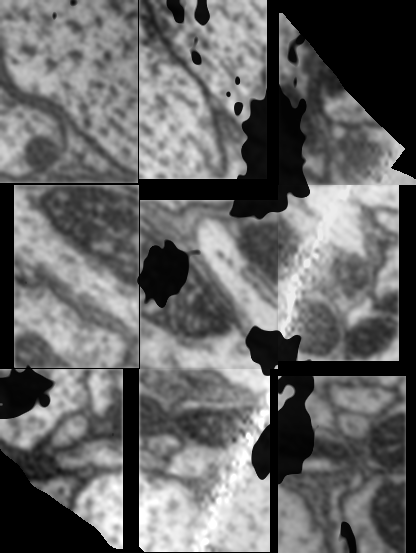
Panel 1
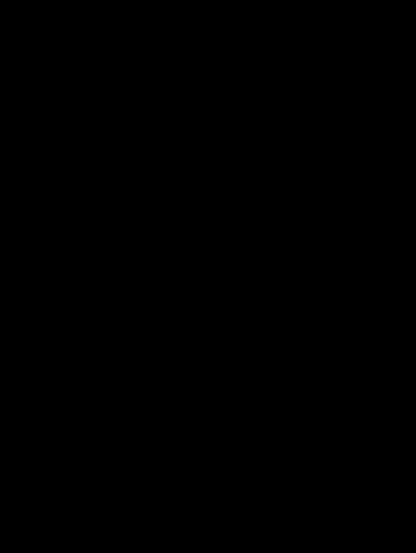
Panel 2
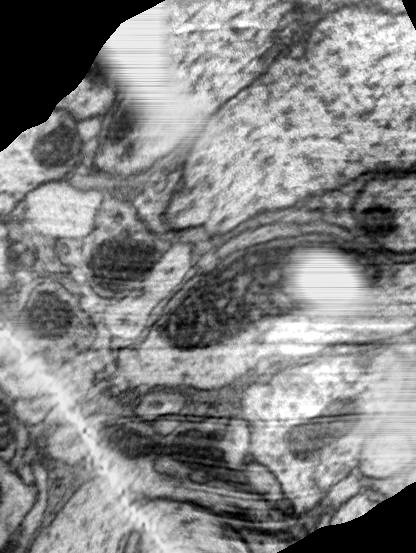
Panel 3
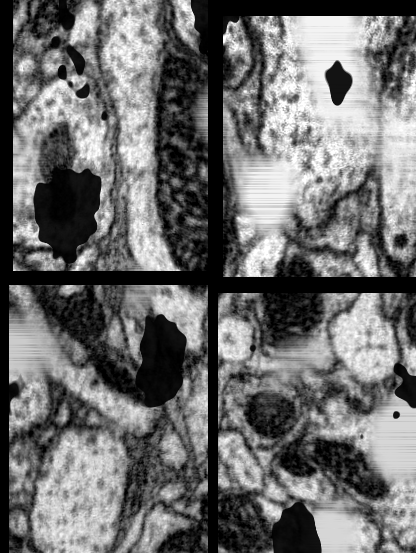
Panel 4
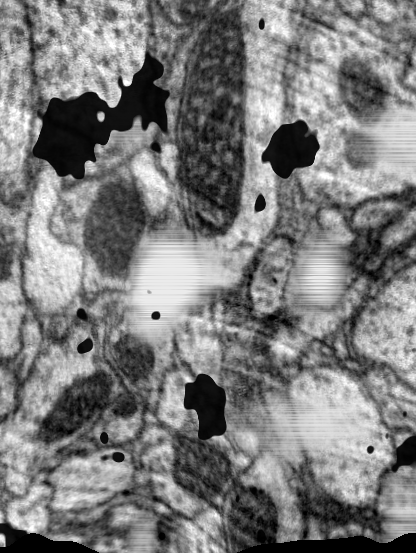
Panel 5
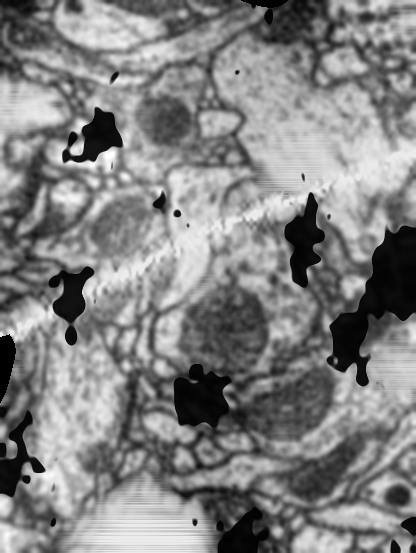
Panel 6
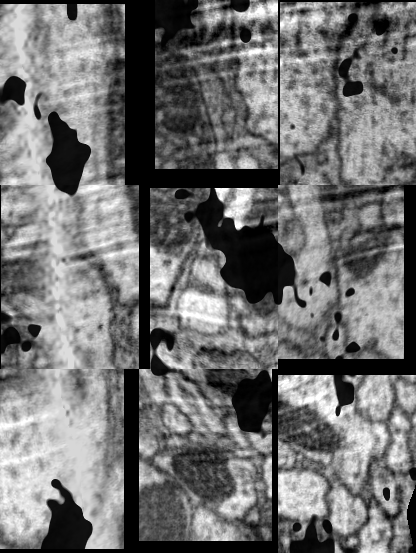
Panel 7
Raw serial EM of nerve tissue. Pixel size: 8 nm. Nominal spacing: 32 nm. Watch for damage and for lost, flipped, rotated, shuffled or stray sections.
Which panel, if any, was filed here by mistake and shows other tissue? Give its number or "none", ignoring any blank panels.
6

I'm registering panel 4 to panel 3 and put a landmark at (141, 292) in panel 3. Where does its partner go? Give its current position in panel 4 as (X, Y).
(250, 309)

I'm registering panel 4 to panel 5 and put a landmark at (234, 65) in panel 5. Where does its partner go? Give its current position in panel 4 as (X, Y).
(167, 110)

